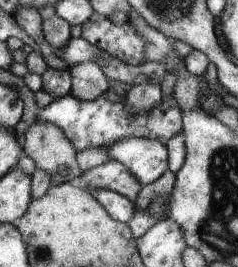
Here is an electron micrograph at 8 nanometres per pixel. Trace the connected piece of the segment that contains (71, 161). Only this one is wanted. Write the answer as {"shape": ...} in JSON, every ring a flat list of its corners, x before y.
{"shape":[[36,119,21,143,24,155,35,162,36,168,47,173,54,184,70,183,82,173,76,161,75,147,51,123,40,123]]}

